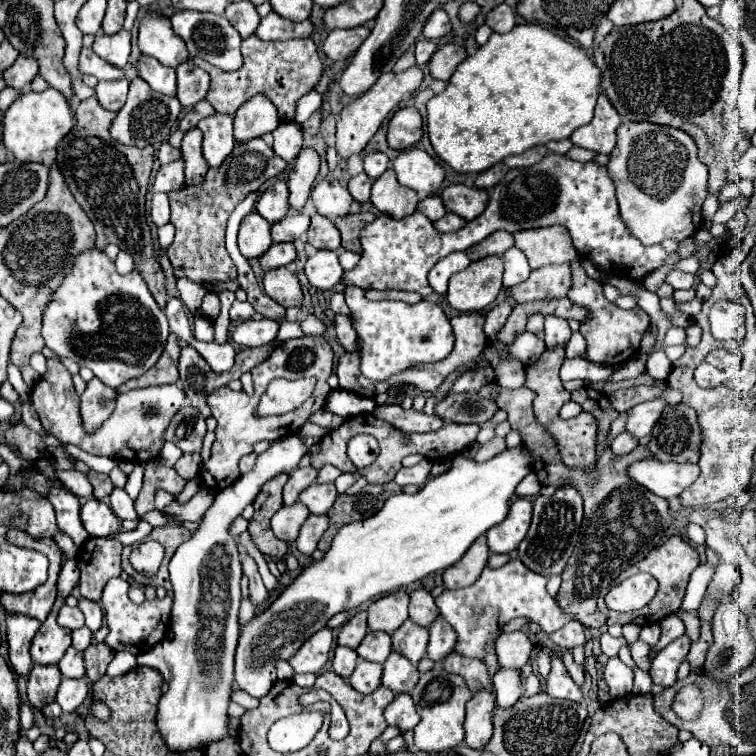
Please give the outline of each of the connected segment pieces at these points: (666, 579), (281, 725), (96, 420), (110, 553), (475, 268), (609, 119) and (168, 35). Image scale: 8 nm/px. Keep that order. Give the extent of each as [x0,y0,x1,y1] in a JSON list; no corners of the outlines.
[[606,535,700,625],[268,711,324,753],[80,377,116,433],[76,539,122,601],[446,257,504,311],[570,93,622,155],[138,13,188,67]]

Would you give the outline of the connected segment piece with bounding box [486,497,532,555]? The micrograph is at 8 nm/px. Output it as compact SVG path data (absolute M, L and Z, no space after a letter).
M524 497L516 499L510 507L508 517L498 527L492 527L492 531L488 531L486 535L488 549L492 553L508 555L512 549L518 547L518 543L528 533L530 521L532 521L532 503Z

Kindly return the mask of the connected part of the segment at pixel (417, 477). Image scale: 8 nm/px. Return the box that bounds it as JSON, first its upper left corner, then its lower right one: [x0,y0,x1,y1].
[394,459,432,485]

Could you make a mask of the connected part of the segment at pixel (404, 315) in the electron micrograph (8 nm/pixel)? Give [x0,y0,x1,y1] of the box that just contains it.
[346,287,452,381]

